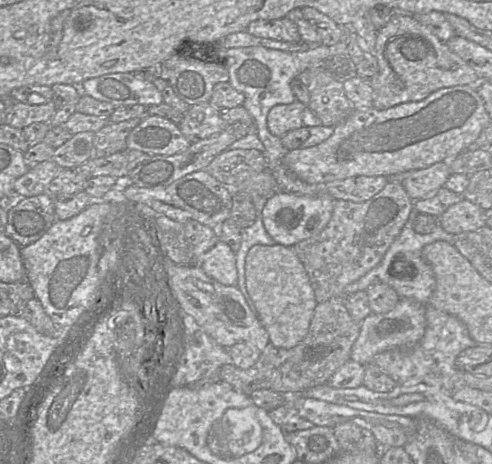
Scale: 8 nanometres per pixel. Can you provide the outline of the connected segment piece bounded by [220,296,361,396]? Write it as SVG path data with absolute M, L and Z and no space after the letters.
M344 296L333 297L315 307L312 320L305 338L294 348L276 348L269 344L261 353L258 361L249 369L241 369L227 363L220 368L221 381L246 395L259 389L270 389L285 396L299 396L309 388L325 384L329 378L350 360L351 349L359 335L361 323L354 320L347 311Z

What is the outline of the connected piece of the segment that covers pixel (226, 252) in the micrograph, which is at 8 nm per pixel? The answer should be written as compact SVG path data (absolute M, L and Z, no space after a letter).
M219 240L201 256L199 266L211 278L226 286L237 286L236 253Z

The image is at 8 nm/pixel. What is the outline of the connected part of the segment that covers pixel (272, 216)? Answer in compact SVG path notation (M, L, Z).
M277 191L268 201L261 213L267 233L277 244L294 246L295 244L320 233L331 219L334 200L329 194L315 196Z

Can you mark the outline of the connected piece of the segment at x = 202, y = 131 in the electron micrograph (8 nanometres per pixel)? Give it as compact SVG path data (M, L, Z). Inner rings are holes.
M210 102L190 105L178 124L182 134L190 143L218 134L227 125L220 117L218 108L212 106Z

